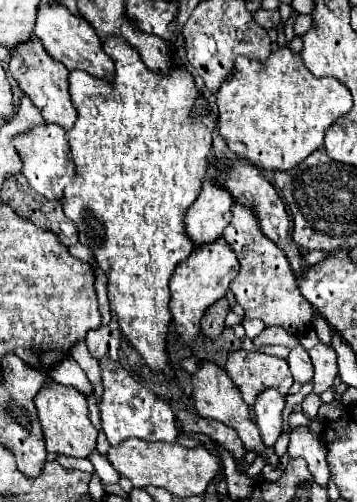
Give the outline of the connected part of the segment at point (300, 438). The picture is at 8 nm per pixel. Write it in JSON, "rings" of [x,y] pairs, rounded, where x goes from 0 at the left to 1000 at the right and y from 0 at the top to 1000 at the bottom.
{"rings":[[[863,849],[824,853],[812,865],[807,904],[812,904],[812,912],[846,908],[863,920],[863,932],[868,932],[880,956],[902,968],[919,964],[924,936],[913,924],[913,884],[896,865],[874,865]]]}

